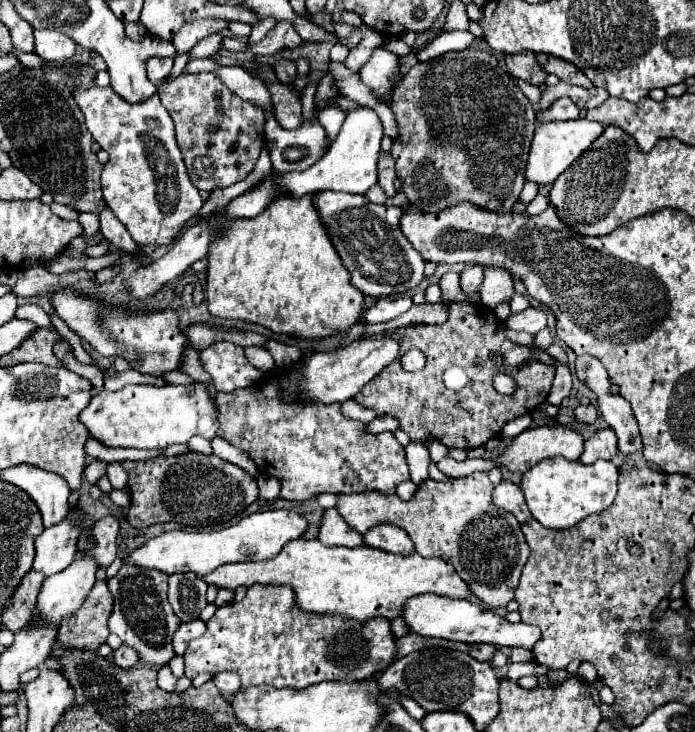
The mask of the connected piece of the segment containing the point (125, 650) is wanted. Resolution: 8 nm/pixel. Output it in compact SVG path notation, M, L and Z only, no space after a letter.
M121 645L119 649L115 649L115 651L113 651L113 663L115 663L117 667L131 669L137 661L139 661L137 653L135 653L131 647L127 647L127 645Z

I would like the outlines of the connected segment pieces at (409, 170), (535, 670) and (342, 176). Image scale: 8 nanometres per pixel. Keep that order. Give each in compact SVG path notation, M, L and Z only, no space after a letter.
M465 49L417 63L397 83L389 107L399 129L391 145L391 155L401 179L401 191L413 207L419 211L441 211L461 201L471 201L497 213L511 211L525 185L525 161L535 133L535 109L495 55Z
M511 663L509 665L509 673L507 673L507 677L511 679L511 681L517 681L519 677L525 677L525 675L543 675L543 673L547 673L549 669L545 669L545 667L541 667L541 665L537 665L537 667L531 667L531 665L527 665L527 663Z
M359 105L357 109L351 109L345 117L345 123L337 139L329 147L329 153L321 161L317 161L313 169L307 169L303 173L283 173L281 181L277 181L279 191L289 193L293 197L319 191L343 191L353 195L365 195L367 189L377 183L377 157L381 137L383 125L379 115L371 107Z

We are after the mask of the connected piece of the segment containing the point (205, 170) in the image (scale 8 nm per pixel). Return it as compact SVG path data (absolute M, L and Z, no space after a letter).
M197 73L197 75L181 75L169 83L159 85L159 97L165 109L169 111L175 131L177 131L177 145L183 153L183 161L187 165L187 173L191 183L203 191L211 193L219 187L229 187L237 181L243 181L255 167L257 157L263 147L263 127L265 127L265 113L251 101L241 99L231 89L223 85L223 81L215 73Z

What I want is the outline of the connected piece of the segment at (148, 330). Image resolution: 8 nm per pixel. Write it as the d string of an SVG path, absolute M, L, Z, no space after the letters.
M71 289L59 291L53 299L53 307L57 315L81 337L85 337L101 355L109 357L125 357L127 361L135 363L135 369L153 377L159 377L165 371L175 371L179 367L179 359L185 351L185 335L177 327L177 315L167 311L153 311L153 313L127 313L101 307L99 303L75 295Z

